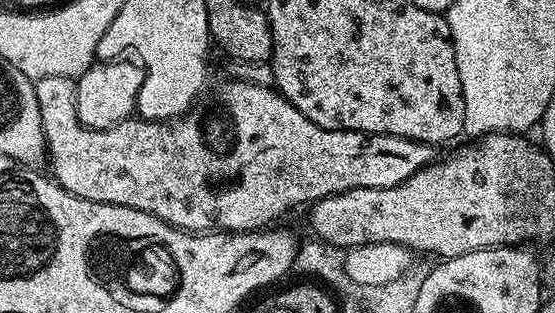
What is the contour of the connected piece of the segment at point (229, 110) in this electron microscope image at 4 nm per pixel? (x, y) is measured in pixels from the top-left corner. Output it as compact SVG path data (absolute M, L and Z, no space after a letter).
M43 77L38 79L35 83L35 97L39 101L39 117L43 119L47 163L53 166L53 171L51 170L52 178L56 179L58 187L67 189L87 201L146 211L155 217L159 217L165 223L170 223L172 227L178 227L181 231L192 231L194 233L205 233L210 229L231 232L259 231L276 224L273 222L280 215L287 214L292 207L303 206L302 208L304 208L306 205L316 203L318 199L326 199L332 195L338 195L344 191L359 189L360 187L387 189L391 185L399 185L403 181L407 181L407 177L419 173L419 169L423 169L427 164L434 162L434 144L420 143L419 141L411 141L407 137L395 137L383 133L328 131L311 121L307 121L307 117L303 117L303 113L299 113L299 109L295 109L295 105L291 105L289 100L283 98L280 91L272 86L269 87L260 87L257 83L225 83L209 100L206 98L204 101L198 102L180 117L174 117L168 121L130 117L111 128L93 131L91 128L82 125L77 119L74 80L67 77Z

